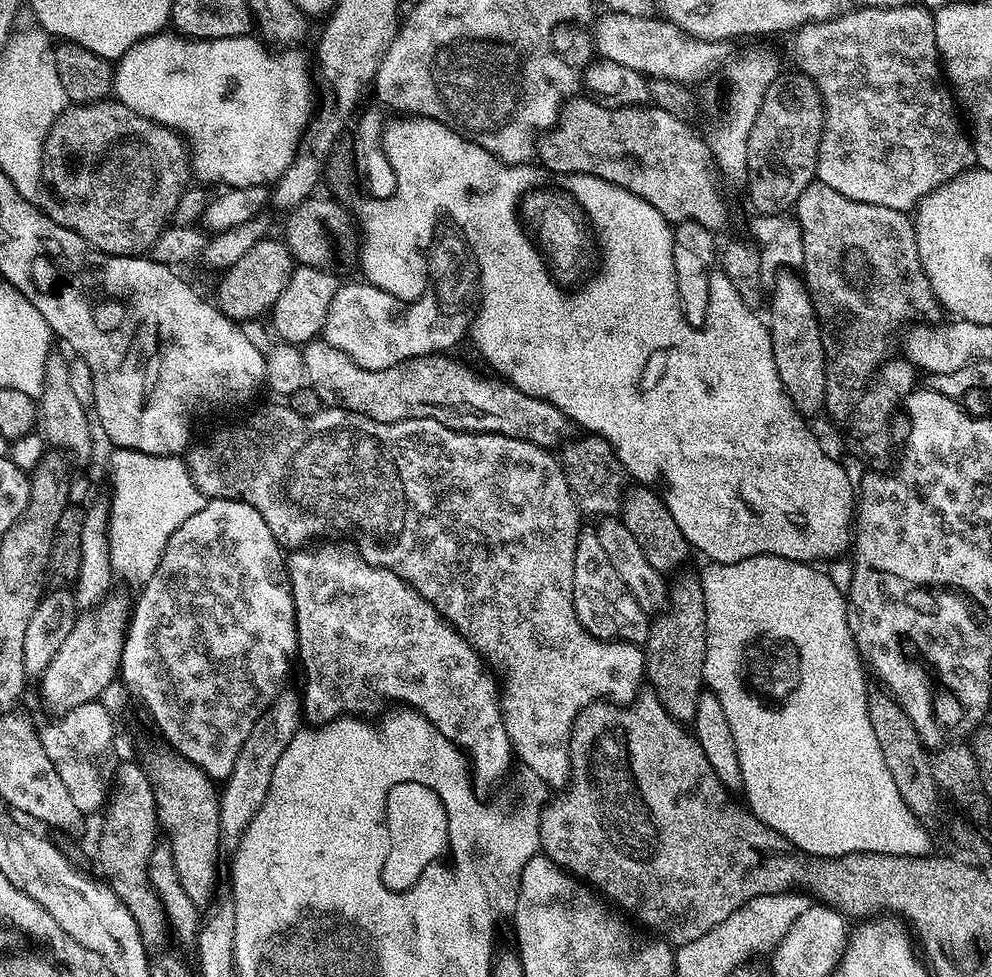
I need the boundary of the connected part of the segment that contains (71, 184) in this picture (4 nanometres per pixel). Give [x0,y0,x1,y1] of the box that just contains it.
[42,98,193,256]

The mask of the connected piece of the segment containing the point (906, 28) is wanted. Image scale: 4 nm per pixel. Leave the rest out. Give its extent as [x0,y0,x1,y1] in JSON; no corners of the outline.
[792,2,976,213]

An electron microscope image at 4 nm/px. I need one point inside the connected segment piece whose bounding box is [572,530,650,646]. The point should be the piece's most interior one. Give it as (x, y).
(603, 606)

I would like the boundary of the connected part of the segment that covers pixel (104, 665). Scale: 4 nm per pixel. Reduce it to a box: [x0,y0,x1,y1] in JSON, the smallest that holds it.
[39,594,130,717]

